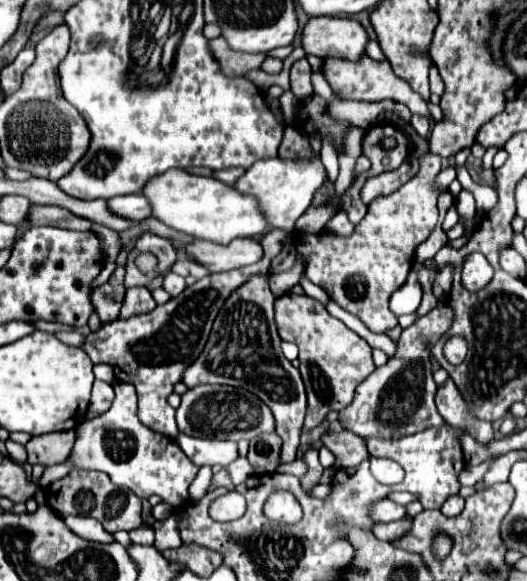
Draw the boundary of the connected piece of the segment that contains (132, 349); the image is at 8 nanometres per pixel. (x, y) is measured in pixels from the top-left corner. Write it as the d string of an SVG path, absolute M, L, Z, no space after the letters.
M241 270L211 274L193 286L185 288L183 294L171 298L167 304L157 306L149 314L141 314L129 320L115 320L103 324L99 332L91 332L85 342L85 352L89 358L97 362L105 362L113 368L115 378L129 382L135 386L139 396L139 420L167 436L175 438L177 424L175 424L175 408L169 406L167 398L173 392L173 386L181 382L183 370L199 358L203 346L209 338L211 324L223 306L225 298L243 282Z

